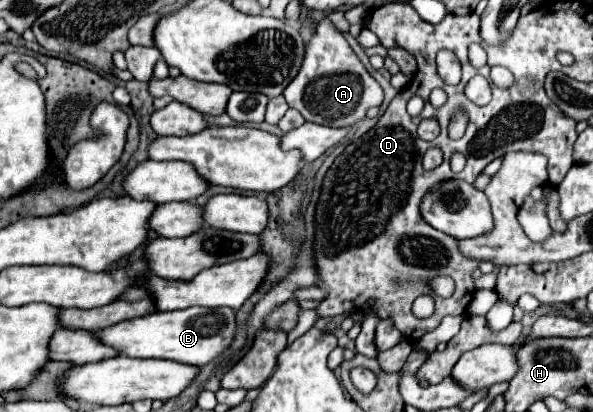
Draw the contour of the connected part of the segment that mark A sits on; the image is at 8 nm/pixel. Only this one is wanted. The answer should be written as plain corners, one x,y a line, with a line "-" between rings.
323,18
315,34
305,46
305,58
299,74
285,88
283,96
287,104
301,112
307,122
331,126
331,128
347,128
365,118
367,108
379,106
383,102
383,90
377,80
365,70
361,60
351,50
345,36
333,26
329,18

